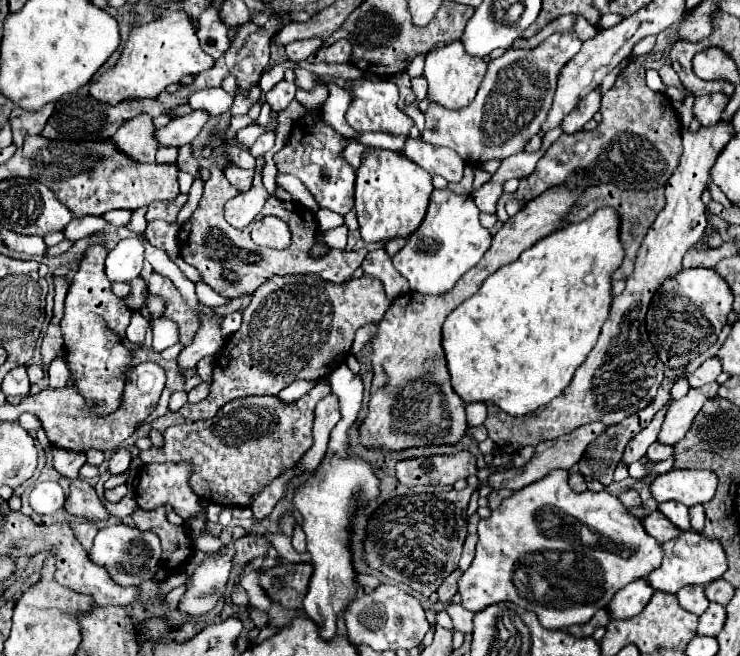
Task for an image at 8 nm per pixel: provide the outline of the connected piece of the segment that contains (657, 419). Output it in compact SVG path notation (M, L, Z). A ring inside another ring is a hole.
M661 408L661 410L653 416L651 424L649 424L647 428L643 428L643 430L629 442L629 446L625 448L625 462L627 462L627 464L637 462L641 456L647 454L647 448L649 448L653 442L657 442L657 434L659 434L659 428L661 428L661 424L663 424L663 416L665 416L665 414L667 414L667 408Z

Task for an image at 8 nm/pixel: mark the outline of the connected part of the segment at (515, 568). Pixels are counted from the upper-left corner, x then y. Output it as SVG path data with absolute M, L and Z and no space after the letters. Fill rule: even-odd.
M567 470L549 472L543 480L537 480L535 484L529 484L527 488L521 488L513 496L505 498L489 518L479 520L477 534L479 542L475 560L459 578L463 606L471 612L479 612L497 602L513 602L535 612L539 622L551 630L561 630L571 624L585 624L599 608L605 608L611 602L617 590L647 576L659 568L663 560L663 548L653 536L647 536L641 516L631 514L617 496L605 490L573 492ZM563 552L589 560L561 560Z

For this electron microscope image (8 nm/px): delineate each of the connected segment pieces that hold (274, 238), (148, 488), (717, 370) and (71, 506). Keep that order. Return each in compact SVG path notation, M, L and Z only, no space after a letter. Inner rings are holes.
M265 216L253 224L251 238L255 244L268 248L285 248L291 242L287 223L275 216Z
M165 462L165 464L145 464L139 472L139 484L135 488L135 500L137 504L143 508L143 510L153 510L153 508L161 508L161 506L171 506L183 520L195 516L201 512L201 504L199 504L199 498L197 494L193 492L191 484L189 484L189 478L191 478L191 470L193 464L191 462Z
M713 356L713 358L705 360L705 362L695 370L695 372L691 372L687 380L689 380L691 388L701 388L703 384L715 382L717 376L719 376L721 372L723 372L723 368L721 368L721 364L719 364L719 358Z
M81 478L71 480L71 492L65 502L65 508L69 514L91 520L95 524L107 522L111 518L105 504L99 500L95 488L87 480L81 480Z

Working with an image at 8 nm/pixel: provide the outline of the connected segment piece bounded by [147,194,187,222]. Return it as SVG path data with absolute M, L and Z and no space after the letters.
M179 194L175 200L171 202L155 202L149 206L149 212L147 212L147 220L155 220L155 218L161 218L165 222L175 222L179 210L185 206L187 202L187 194Z

